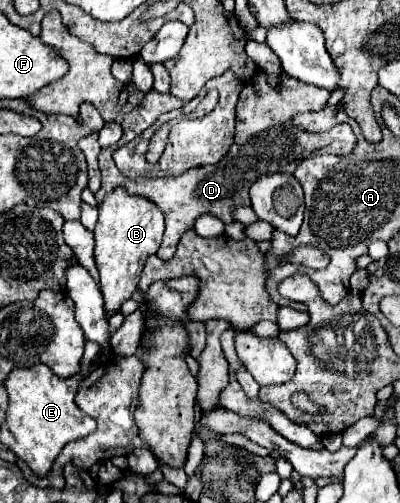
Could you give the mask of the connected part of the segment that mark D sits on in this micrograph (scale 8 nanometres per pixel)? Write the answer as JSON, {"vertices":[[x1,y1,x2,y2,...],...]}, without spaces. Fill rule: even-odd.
{"vertices":[[260,74,254,82,246,84,242,94,240,94,238,108,236,108,234,144,230,146,230,152,224,156,224,160,216,168,214,166,192,168,178,178,168,176,168,178,156,178,156,180,148,180,148,178,128,180,116,170,116,164,112,160,112,152,130,142,132,138,140,136,140,132,144,132,148,126,152,126,154,120,162,112,176,110,176,108,184,106,178,98,172,98,170,94,160,94,156,90,150,90,144,96,142,106,136,106,132,112,124,114,124,118,122,118,124,136,114,146,104,148,98,156,100,172,102,172,102,186,96,192,96,202,102,204,104,196,110,194,112,190,116,190,118,186,122,186,128,194,144,196,150,202,154,202,160,208,160,212,164,214,164,220,166,220,164,240,162,240,162,248,158,250,158,256,160,256,160,260,170,260,176,252,180,236,186,230,194,228,196,218,200,218,202,214,212,214,212,216,220,218,224,224,228,224,228,222,232,222,230,206,250,206,248,190,250,190,252,182,256,180,256,176,260,176,260,172,270,170,270,172,292,174,296,170,296,166,300,164,300,160,314,154,314,152,316,154,346,156,354,150,356,138,354,138,352,128,348,124,336,124,334,128,330,128,326,132,312,132,314,138,312,138,310,132,302,132,296,126,292,126,292,114,320,110,320,108,324,108,328,98,330,98,328,90,316,88,312,84,304,84,304,82,300,82,300,80,296,80,288,74,282,74,280,88,274,90,274,88,268,86,266,76],[316,140,318,140,318,144,322,144,320,150,318,150]]}

